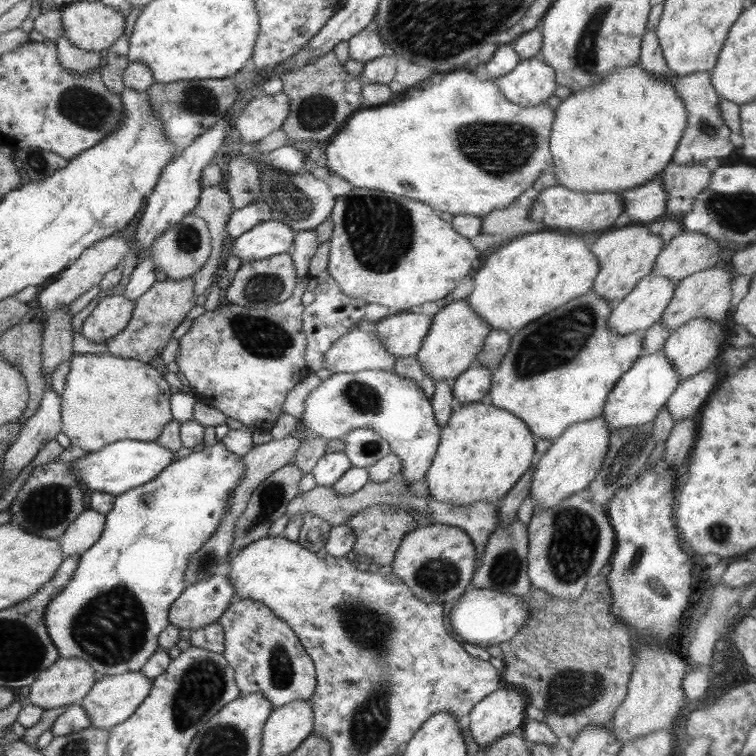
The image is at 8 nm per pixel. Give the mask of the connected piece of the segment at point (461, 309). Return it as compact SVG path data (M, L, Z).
M467 298L448 303L440 307L434 315L421 349L416 354L418 362L435 381L448 380L452 383L457 376L475 365L475 358L482 352L485 338L491 329L489 324L473 311Z

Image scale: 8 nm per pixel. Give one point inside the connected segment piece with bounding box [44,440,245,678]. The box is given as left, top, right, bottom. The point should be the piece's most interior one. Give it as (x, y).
(111, 613)

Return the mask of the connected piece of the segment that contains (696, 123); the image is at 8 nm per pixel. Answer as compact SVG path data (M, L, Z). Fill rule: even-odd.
M696 72L674 79L674 89L684 101L688 111L688 124L673 154L676 164L704 163L708 158L726 158L732 154L734 145L730 143L730 128L721 117L719 104L721 98L712 85L711 72Z

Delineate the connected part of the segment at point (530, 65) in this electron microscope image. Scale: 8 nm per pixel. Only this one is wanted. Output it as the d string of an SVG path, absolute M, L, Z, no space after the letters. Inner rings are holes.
M540 57L522 59L505 76L493 80L508 101L520 106L546 103L556 90L556 72Z

